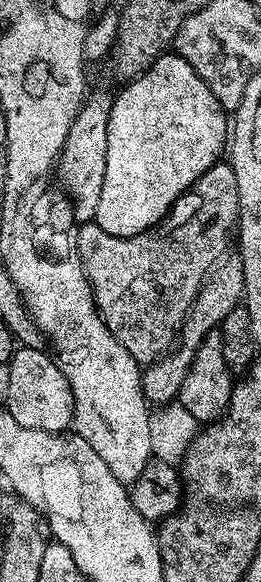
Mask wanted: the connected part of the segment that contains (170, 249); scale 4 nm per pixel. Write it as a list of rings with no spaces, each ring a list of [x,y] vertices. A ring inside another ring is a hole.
[[[220,160],[177,198],[162,221],[136,236],[112,236],[93,220],[78,226],[78,255],[90,281],[98,314],[139,364],[158,361],[175,345],[182,321],[202,290],[202,283],[219,259],[227,253],[226,245],[229,242],[231,245],[237,225],[236,172],[229,161]]]

